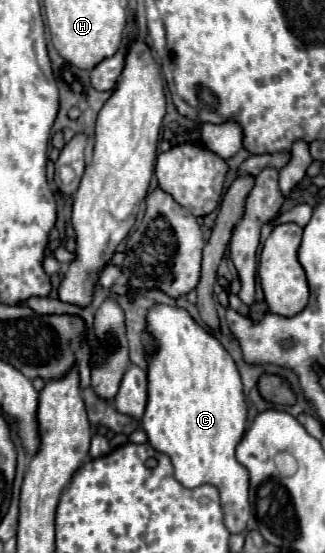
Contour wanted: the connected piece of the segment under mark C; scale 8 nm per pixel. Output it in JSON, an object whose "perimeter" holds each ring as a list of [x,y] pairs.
{"perimeter":[[[153,305],[149,311],[147,311],[147,333],[155,339],[157,343],[157,351],[153,351],[151,355],[147,355],[147,407],[145,407],[145,413],[141,417],[141,423],[143,423],[143,429],[149,437],[149,443],[159,449],[161,453],[169,455],[173,467],[175,467],[175,477],[181,485],[185,487],[199,487],[199,485],[215,485],[221,493],[221,507],[223,507],[223,513],[225,513],[225,525],[231,533],[243,533],[247,529],[247,521],[249,521],[249,515],[251,515],[251,505],[249,505],[249,473],[247,469],[235,459],[235,447],[237,443],[241,441],[243,433],[245,433],[245,427],[247,427],[247,403],[245,403],[245,395],[243,395],[243,385],[241,385],[241,377],[239,377],[239,371],[237,371],[237,365],[235,361],[231,359],[231,355],[227,353],[227,349],[219,343],[219,339],[203,329],[201,325],[195,323],[195,319],[189,315],[187,309],[181,309],[181,307],[171,307],[171,305]]]}

